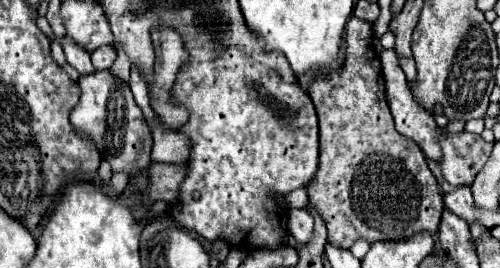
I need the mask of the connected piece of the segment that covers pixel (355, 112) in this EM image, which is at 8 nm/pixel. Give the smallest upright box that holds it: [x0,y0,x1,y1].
[308,18,444,250]

